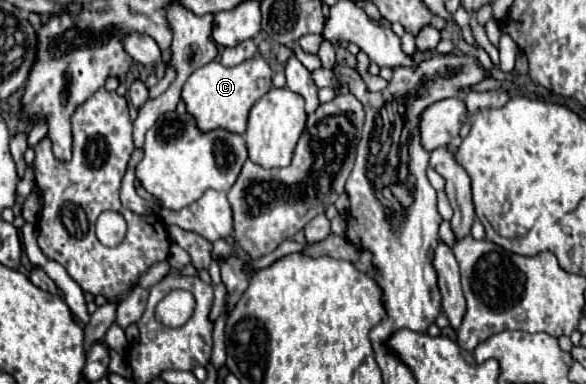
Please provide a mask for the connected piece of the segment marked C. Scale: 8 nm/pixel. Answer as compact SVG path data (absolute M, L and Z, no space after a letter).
M261 55L247 59L235 67L225 67L219 61L211 61L199 67L183 85L181 99L187 107L187 113L195 117L197 129L201 133L225 129L237 135L243 135L247 129L249 109L257 99L261 99L271 87L271 67Z

